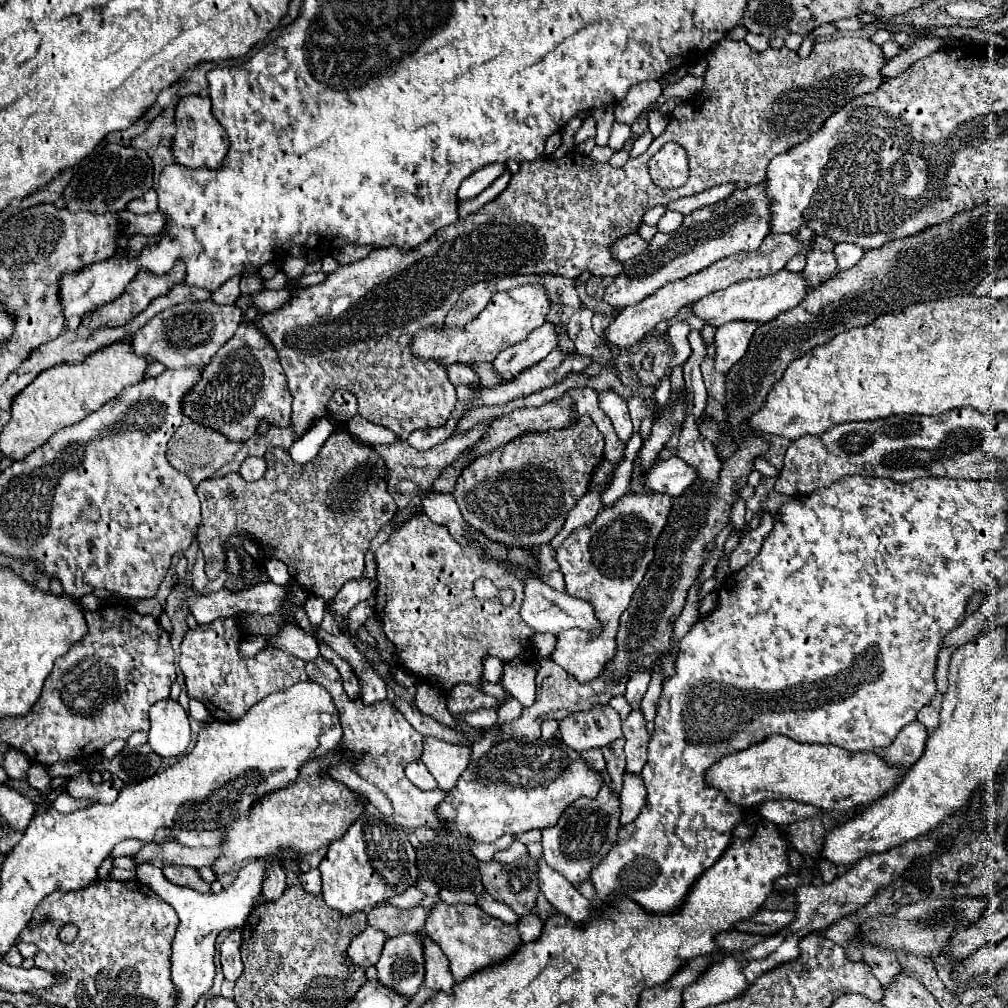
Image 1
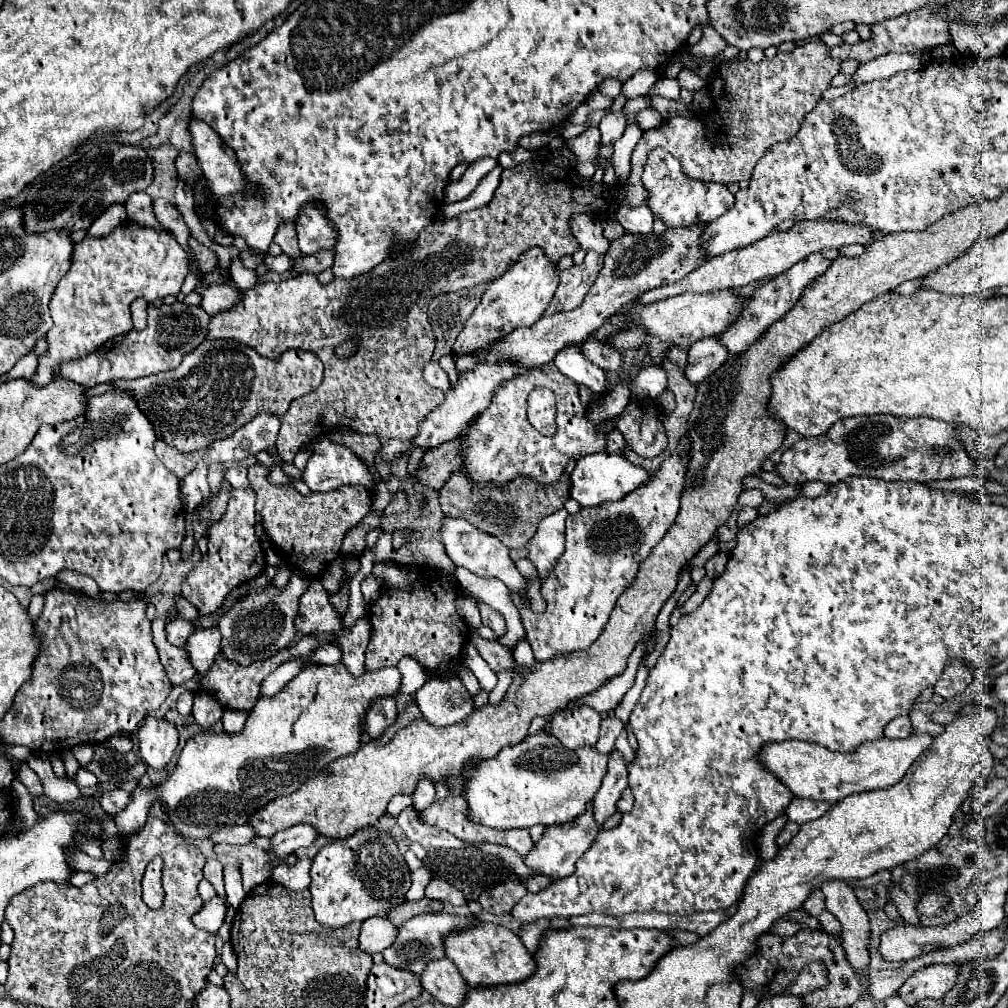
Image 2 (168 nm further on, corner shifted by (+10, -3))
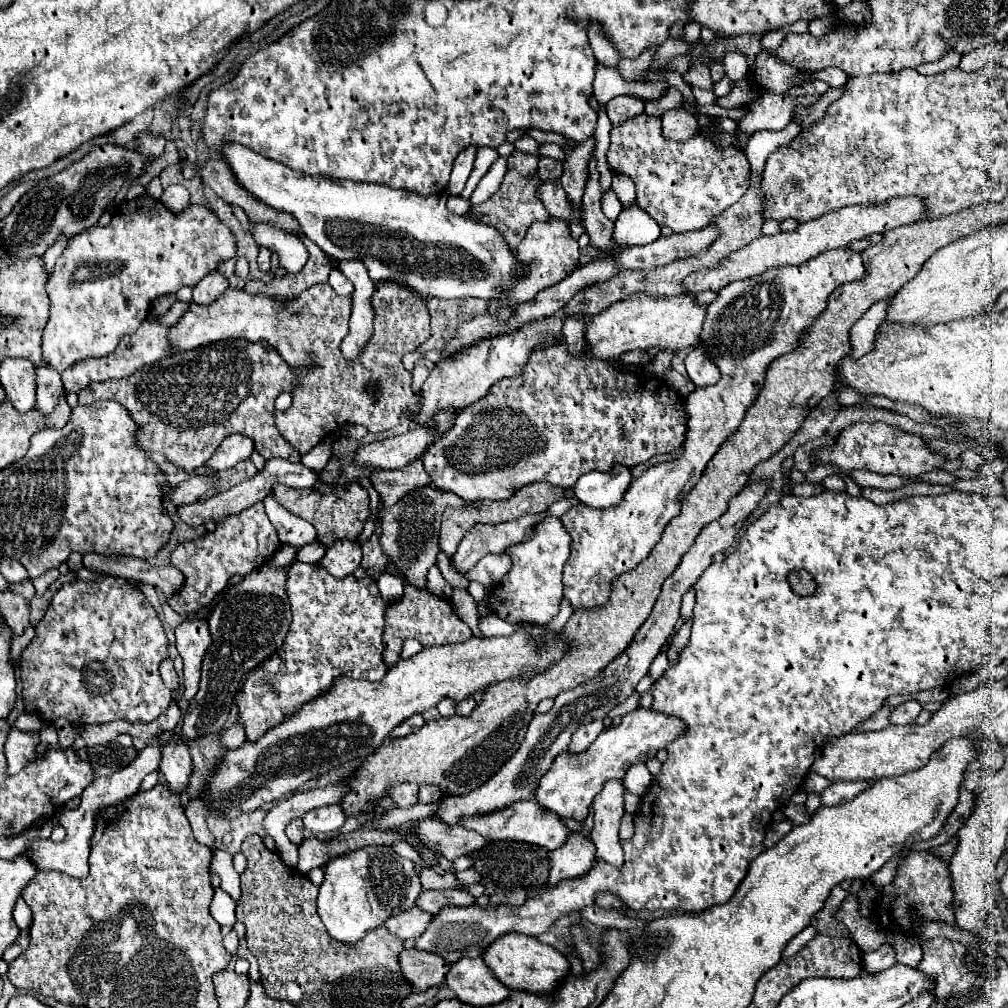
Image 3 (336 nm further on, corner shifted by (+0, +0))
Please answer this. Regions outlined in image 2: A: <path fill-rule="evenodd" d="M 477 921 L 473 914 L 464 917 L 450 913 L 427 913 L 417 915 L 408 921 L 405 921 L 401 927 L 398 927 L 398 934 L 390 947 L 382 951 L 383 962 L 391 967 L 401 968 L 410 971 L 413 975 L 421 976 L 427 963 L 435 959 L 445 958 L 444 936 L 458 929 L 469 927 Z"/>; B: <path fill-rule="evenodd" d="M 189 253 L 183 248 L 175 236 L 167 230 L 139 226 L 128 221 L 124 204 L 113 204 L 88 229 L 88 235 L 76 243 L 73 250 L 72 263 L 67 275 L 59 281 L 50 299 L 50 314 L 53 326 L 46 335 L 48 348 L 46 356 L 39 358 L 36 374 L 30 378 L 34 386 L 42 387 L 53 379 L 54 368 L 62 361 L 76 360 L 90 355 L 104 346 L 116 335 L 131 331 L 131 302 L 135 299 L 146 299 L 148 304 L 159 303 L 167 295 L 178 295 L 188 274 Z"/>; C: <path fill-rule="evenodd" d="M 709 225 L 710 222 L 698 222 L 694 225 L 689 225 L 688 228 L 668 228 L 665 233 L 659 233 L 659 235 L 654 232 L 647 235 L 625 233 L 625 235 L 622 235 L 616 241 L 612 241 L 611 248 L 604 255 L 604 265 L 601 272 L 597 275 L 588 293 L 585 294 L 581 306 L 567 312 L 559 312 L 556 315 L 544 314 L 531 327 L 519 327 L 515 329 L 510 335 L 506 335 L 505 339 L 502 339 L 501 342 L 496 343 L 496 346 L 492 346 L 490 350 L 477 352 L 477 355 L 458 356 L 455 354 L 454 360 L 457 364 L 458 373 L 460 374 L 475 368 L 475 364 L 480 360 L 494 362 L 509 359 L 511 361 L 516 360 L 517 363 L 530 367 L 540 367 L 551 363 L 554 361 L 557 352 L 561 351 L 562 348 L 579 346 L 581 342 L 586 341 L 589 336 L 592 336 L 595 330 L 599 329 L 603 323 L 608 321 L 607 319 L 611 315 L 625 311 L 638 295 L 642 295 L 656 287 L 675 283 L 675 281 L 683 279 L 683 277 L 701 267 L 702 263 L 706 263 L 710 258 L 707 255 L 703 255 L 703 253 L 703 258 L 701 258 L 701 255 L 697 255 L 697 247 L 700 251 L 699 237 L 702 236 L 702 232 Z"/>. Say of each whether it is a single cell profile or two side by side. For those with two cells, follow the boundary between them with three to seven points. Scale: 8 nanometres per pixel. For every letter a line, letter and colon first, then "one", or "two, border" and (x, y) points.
A: one
B: two, border (127, 221), (102, 236), (96, 237), (88, 234)
C: one

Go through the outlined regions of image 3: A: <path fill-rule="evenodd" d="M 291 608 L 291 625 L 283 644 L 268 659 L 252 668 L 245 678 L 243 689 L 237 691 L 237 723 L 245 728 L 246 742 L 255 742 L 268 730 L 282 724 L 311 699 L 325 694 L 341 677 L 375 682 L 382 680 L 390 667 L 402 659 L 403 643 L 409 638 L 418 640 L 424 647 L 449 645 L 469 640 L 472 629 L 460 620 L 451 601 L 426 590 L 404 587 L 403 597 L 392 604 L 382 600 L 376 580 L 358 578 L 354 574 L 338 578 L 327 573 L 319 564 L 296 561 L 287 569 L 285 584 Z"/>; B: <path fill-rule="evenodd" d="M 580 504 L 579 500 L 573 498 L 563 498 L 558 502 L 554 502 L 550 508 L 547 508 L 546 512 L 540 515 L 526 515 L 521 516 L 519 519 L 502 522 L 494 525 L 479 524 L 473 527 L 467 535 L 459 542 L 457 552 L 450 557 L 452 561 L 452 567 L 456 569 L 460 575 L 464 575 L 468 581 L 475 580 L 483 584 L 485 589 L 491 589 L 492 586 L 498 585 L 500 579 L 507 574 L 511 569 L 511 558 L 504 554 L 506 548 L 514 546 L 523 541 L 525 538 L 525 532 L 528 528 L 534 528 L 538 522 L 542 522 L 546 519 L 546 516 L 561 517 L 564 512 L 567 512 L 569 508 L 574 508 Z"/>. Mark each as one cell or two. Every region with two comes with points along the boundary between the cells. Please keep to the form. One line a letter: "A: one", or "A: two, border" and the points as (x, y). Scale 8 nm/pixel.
A: two, border (388, 604), (384, 613), (382, 660), (389, 667)
B: two, border (503, 553), (485, 554), (463, 574)

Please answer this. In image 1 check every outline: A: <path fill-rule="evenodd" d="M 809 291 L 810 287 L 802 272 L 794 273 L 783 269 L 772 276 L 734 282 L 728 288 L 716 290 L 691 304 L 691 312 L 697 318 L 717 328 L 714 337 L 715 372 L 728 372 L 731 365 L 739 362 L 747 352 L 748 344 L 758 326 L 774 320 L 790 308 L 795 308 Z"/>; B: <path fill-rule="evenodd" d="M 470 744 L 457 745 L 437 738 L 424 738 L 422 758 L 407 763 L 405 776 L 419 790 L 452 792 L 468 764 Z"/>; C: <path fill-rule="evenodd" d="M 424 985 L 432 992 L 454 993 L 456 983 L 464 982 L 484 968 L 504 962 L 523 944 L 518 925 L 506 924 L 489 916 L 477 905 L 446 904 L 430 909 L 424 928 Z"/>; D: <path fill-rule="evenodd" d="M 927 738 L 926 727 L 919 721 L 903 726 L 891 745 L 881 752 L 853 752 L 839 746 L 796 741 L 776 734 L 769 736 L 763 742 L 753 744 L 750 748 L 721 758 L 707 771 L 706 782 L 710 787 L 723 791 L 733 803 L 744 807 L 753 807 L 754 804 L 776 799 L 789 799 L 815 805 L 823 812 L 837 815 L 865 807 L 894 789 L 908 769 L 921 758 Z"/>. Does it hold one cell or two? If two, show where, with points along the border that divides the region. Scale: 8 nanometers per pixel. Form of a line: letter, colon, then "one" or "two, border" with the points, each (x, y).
A: two, border (760, 324), (748, 320), (734, 319), (716, 327)
B: two, border (420, 758), (435, 780), (437, 788)
C: two, border (425, 935), (438, 945), (448, 960), (452, 978), (456, 982)
D: two, border (881, 752), (881, 755), (888, 763), (907, 769)

